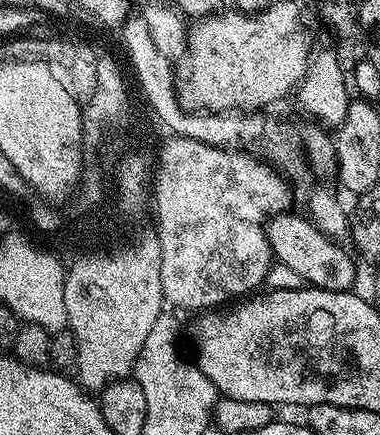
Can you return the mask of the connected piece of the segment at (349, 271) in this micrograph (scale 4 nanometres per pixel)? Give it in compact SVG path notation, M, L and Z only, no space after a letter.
M282 214L272 217L268 221L269 248L274 252L276 263L287 266L288 269L299 274L306 285L314 288L326 288L332 292L347 292L354 287L353 279L357 276L357 270L352 260L340 248L340 243L334 242L325 236L312 220L301 216L289 216Z

